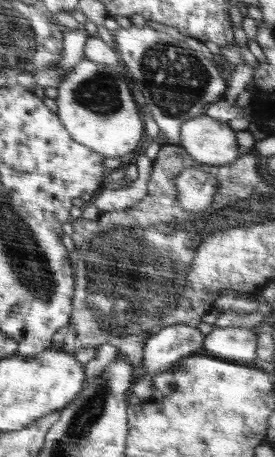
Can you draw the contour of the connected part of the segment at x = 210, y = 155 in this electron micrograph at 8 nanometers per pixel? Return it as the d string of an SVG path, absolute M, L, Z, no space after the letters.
M210 116L184 121L180 127L180 145L195 161L206 165L226 165L241 156L236 132L227 122Z

